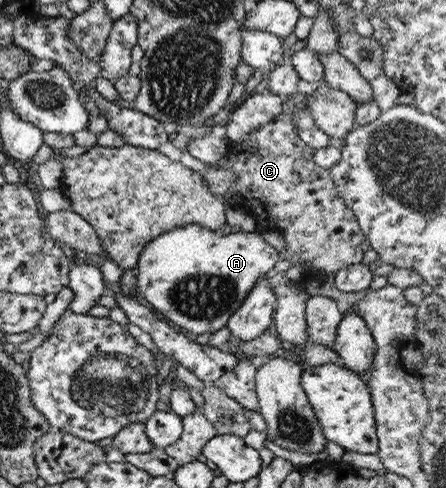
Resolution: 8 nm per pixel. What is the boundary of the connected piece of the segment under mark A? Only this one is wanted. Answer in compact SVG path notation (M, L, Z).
M187 223L157 235L139 251L134 269L135 289L141 302L150 303L157 313L164 315L170 323L177 324L182 331L196 333L197 336L200 333L213 334L226 326L229 315L238 309L254 282L272 272L279 255L256 232L221 235L199 223Z

